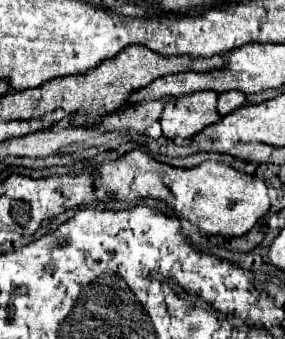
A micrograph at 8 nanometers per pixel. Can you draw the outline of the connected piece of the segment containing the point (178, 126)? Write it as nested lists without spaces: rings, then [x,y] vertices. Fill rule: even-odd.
[[[198,92],[198,94],[184,94],[178,98],[170,98],[162,110],[162,132],[166,138],[192,138],[194,134],[202,132],[206,126],[216,124],[220,114],[216,110],[214,92]]]

